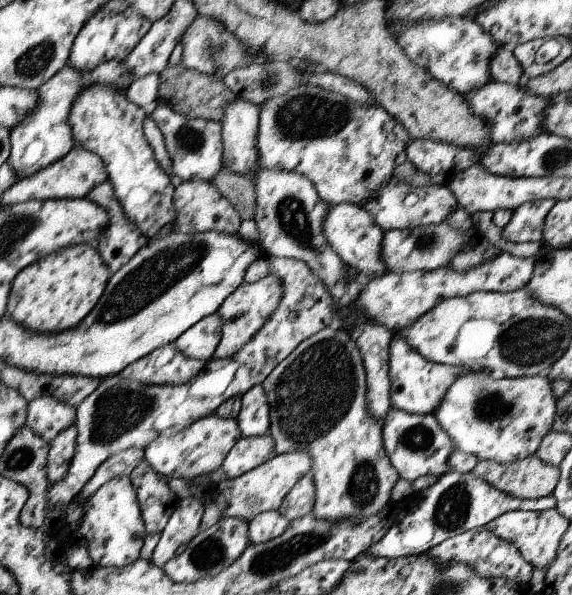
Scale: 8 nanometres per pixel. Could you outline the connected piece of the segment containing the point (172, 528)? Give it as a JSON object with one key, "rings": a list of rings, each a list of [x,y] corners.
{"rings":[[[178,500],[179,506],[170,516],[153,551],[151,562],[163,569],[163,565],[180,552],[201,530],[204,506],[200,500]]]}

